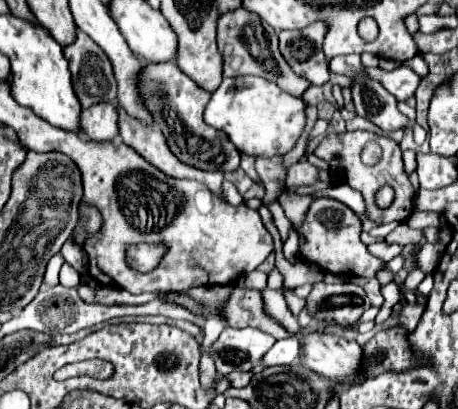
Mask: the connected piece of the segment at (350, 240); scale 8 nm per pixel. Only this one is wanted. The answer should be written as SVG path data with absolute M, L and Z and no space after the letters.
M324 197L314 199L308 211L308 217L302 225L302 233L306 243L300 245L300 257L310 259L320 265L322 271L344 273L344 275L358 275L358 277L376 277L378 271L384 269L384 261L374 257L366 245L362 243L362 219L344 203Z

